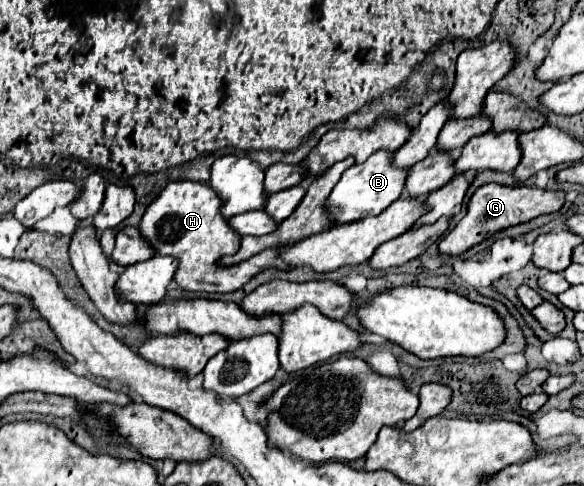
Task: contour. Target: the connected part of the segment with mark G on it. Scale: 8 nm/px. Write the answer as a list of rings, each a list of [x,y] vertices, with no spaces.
[[[484,184],[480,186],[474,196],[470,198],[466,216],[440,240],[440,254],[458,256],[466,252],[470,246],[482,242],[490,234],[528,222],[542,214],[558,212],[564,206],[564,192],[562,190],[542,190],[536,186],[502,186],[502,184]]]

